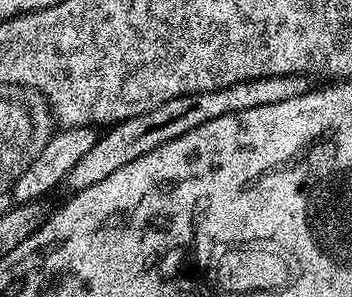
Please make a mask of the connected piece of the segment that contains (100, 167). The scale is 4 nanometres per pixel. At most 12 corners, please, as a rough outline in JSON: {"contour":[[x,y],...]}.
{"contour":[[305,75],[174,97],[111,124],[70,169],[72,193],[190,129],[305,95]]}

